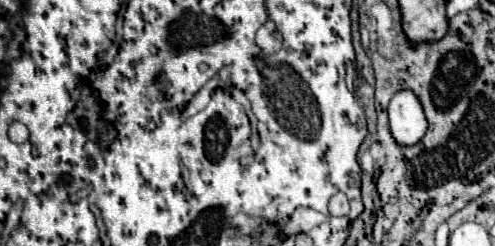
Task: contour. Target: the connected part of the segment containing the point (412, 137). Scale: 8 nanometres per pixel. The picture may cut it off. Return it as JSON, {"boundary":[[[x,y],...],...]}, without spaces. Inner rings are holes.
{"boundary":[[[409,89],[397,91],[389,103],[391,133],[399,145],[415,145],[427,133],[427,119],[417,95]]]}

